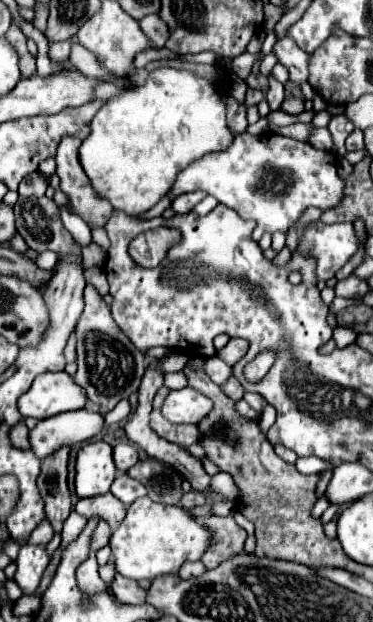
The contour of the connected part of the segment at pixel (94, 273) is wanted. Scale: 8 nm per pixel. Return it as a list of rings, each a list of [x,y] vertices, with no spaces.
[[[92,267],[92,269],[84,269],[84,279],[86,283],[90,283],[100,295],[108,293],[108,283],[106,283],[106,275],[102,269]]]

